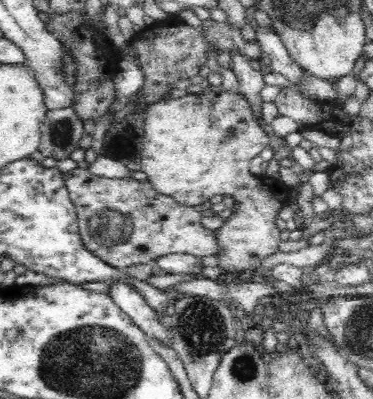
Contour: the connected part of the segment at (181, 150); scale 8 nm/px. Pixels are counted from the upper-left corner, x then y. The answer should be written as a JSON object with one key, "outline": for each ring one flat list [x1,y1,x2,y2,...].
{"outline":[[222,86,204,89,200,95,188,94,179,99,168,99,154,103,146,109,140,170,147,175,153,188,162,195,172,196,178,203,194,207,208,201,213,195,231,195,235,204,234,213,224,221,220,229,214,230,220,253,216,255,219,270,255,272,256,267,268,257,280,251,278,245,284,234,274,220,279,211,289,203,290,188,279,179,254,175,250,172,251,160,269,147,270,139,261,128,260,119,254,114,247,97,232,94]]}

